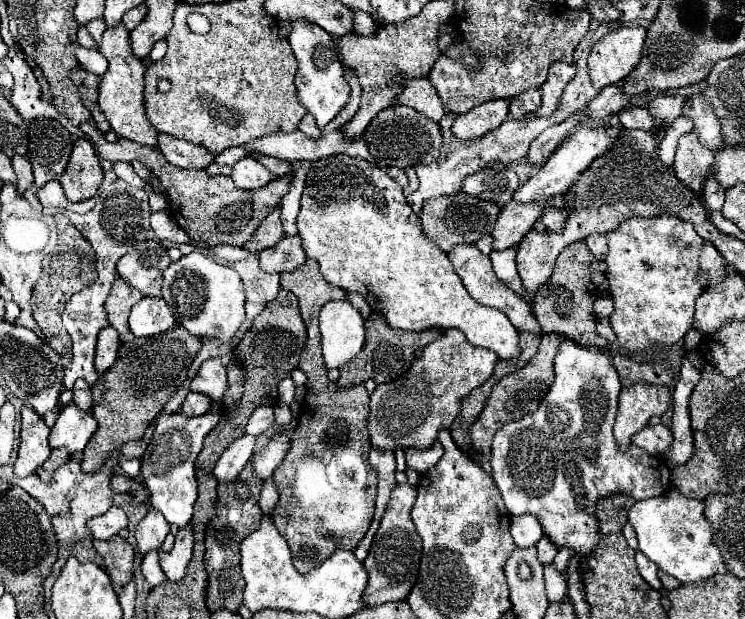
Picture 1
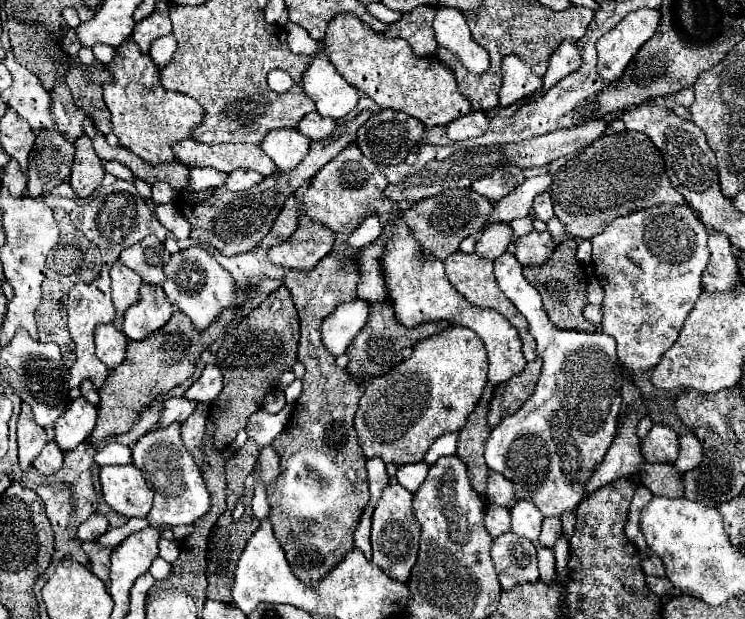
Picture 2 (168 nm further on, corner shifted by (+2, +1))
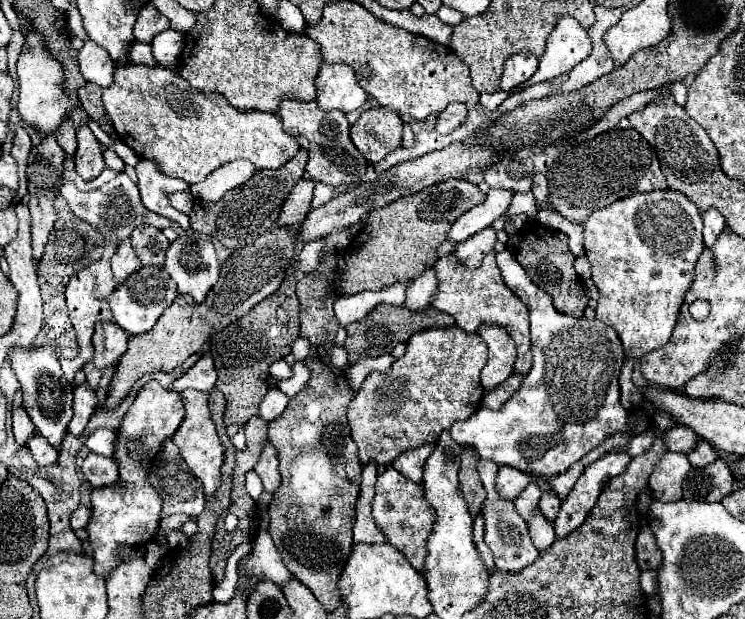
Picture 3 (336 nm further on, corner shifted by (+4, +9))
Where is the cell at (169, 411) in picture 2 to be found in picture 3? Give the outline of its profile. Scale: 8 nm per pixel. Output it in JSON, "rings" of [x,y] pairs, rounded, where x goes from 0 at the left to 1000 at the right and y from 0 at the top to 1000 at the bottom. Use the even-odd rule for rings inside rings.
{"rings":[[[211,616],[195,619],[168,667],[162,690],[157,693],[154,732],[152,742],[160,748],[160,777],[152,787],[133,787],[122,793],[122,842],[117,848],[119,874],[128,890],[128,916],[125,922],[136,932],[144,932],[160,910],[162,884],[195,884],[208,874],[208,861],[213,858],[213,829],[216,829],[216,803],[200,780],[197,767],[203,761],[208,735],[219,725],[221,709],[232,706],[238,690],[248,674],[243,638],[232,628],[219,628]]]}

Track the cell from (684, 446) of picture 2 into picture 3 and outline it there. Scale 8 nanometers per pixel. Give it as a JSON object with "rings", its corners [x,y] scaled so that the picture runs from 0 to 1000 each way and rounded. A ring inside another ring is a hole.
{"rings":[[[938,712],[936,716],[936,722],[922,735],[925,738],[925,745],[928,745],[928,751],[930,754],[946,754],[946,751],[952,751],[954,745],[960,745],[965,735],[960,732],[960,725],[949,716],[949,712]]]}

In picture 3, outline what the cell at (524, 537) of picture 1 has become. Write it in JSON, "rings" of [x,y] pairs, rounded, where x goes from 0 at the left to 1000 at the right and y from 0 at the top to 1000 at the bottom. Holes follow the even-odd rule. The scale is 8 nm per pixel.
{"rings":[[[713,777],[713,780],[702,790],[702,796],[699,796],[689,813],[691,813],[691,819],[694,819],[694,829],[697,829],[705,842],[710,842],[710,838],[715,835],[715,826],[718,826],[721,816],[723,816],[723,806],[726,806],[726,790],[723,790],[723,784],[721,784],[718,777]]]}

